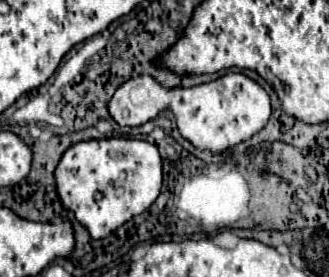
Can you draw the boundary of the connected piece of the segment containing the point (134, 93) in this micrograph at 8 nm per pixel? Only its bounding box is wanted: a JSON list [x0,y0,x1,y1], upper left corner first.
[109,72,271,152]

